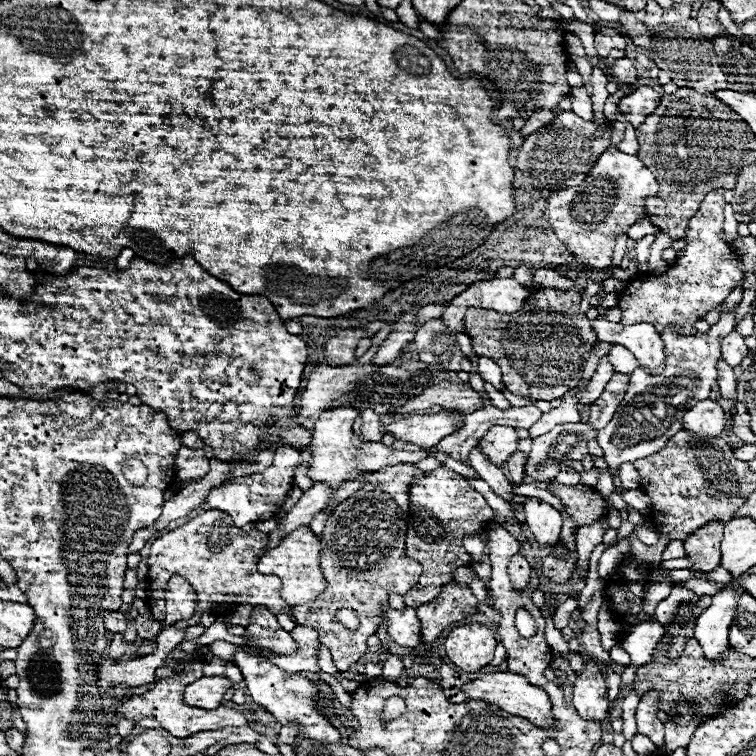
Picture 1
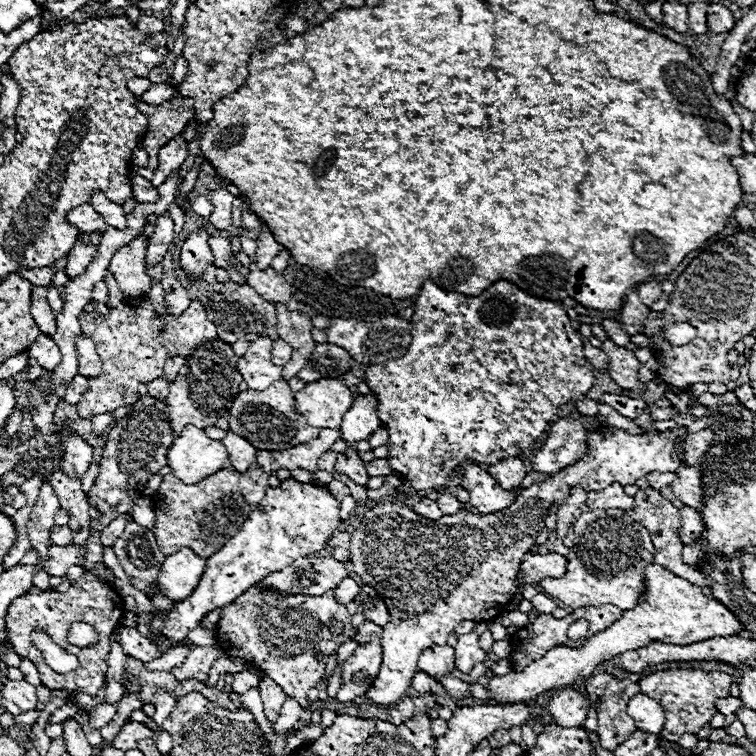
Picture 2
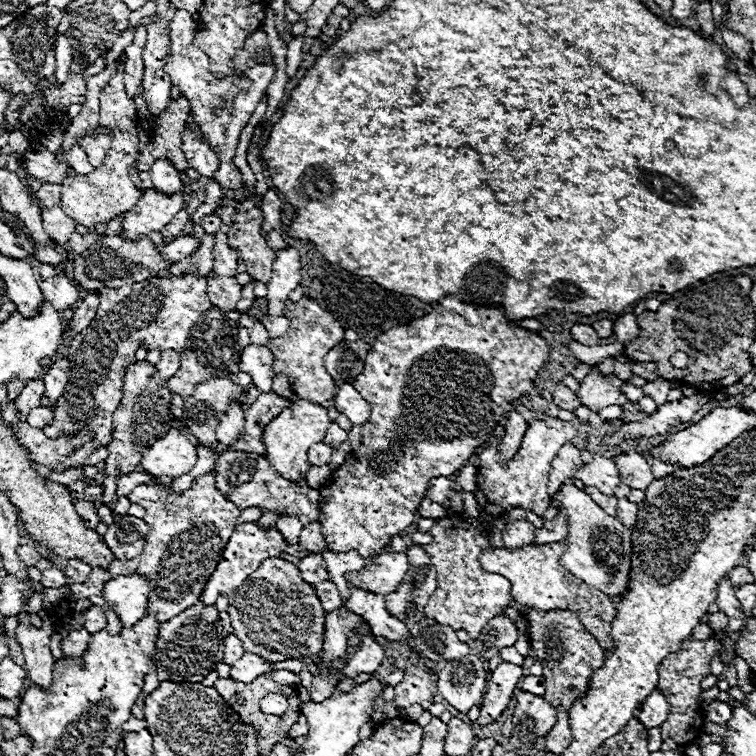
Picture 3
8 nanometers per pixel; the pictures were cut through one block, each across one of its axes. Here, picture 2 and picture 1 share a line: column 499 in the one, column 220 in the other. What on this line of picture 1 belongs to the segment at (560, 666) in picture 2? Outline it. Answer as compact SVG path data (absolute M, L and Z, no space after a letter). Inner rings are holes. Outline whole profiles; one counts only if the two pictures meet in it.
M202 676L186 686L184 704L214 710L222 704L222 696L230 686L232 682L224 676Z

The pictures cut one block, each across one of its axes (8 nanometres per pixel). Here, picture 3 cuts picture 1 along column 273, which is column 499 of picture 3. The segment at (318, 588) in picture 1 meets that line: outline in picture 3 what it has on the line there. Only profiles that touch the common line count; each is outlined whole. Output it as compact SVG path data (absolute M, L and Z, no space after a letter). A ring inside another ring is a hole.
M544 544L544 546L524 546L520 550L508 550L508 548L488 548L480 556L480 564L488 572L496 572L512 582L512 598L514 602L550 612L550 610L570 610L576 612L584 624L586 630L592 632L592 636L598 640L598 644L606 652L614 652L616 644L610 636L610 624L616 618L616 606L610 596L604 592L588 586L586 582L578 580L574 574L570 574L562 564L560 556L566 552L566 544Z

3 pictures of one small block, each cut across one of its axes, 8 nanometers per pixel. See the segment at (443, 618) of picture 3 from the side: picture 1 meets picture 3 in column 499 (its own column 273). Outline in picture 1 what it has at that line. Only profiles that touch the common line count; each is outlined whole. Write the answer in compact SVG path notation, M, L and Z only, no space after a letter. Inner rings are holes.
M208 510L152 542L147 581L151 583L152 589L165 590L170 576L182 574L192 584L194 592L200 594L200 602L250 604L252 608L268 608L272 614L290 614L288 604L280 596L280 578L264 576L260 572L256 576L256 558L260 560L258 554L262 550L268 550L268 534L242 532L242 528L236 528L232 524L232 518L228 514Z

